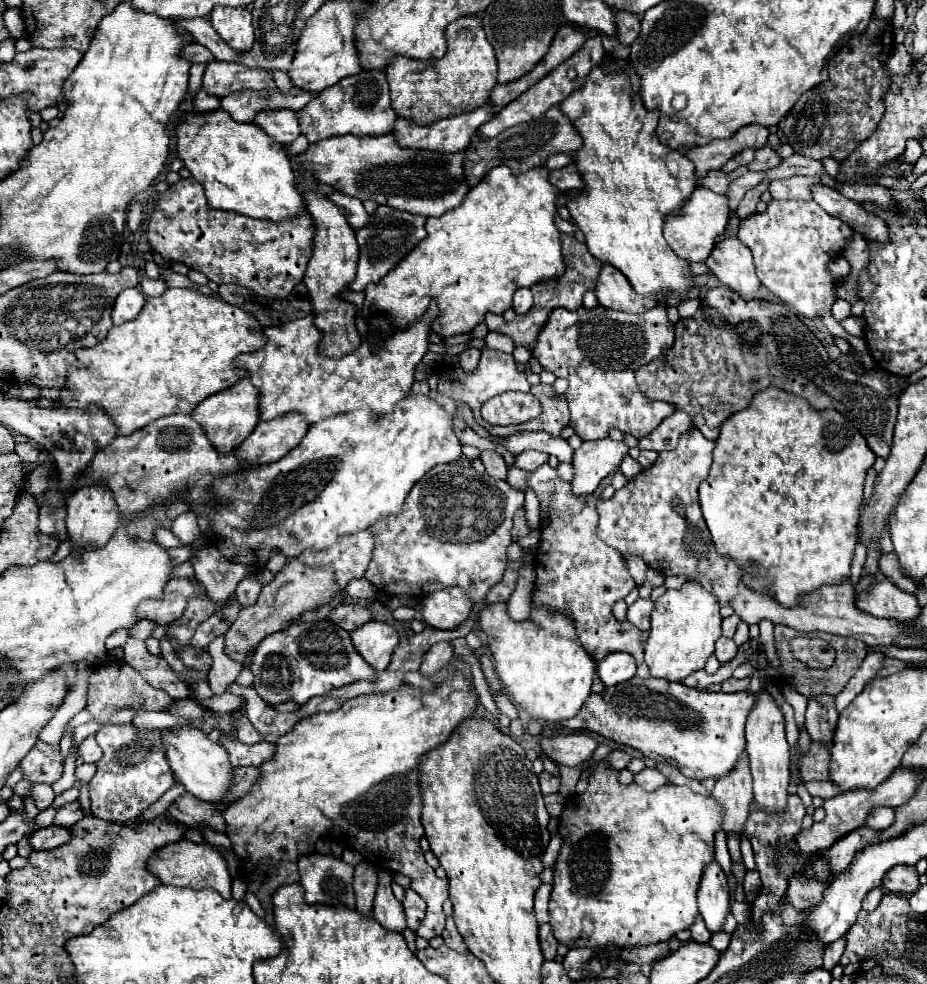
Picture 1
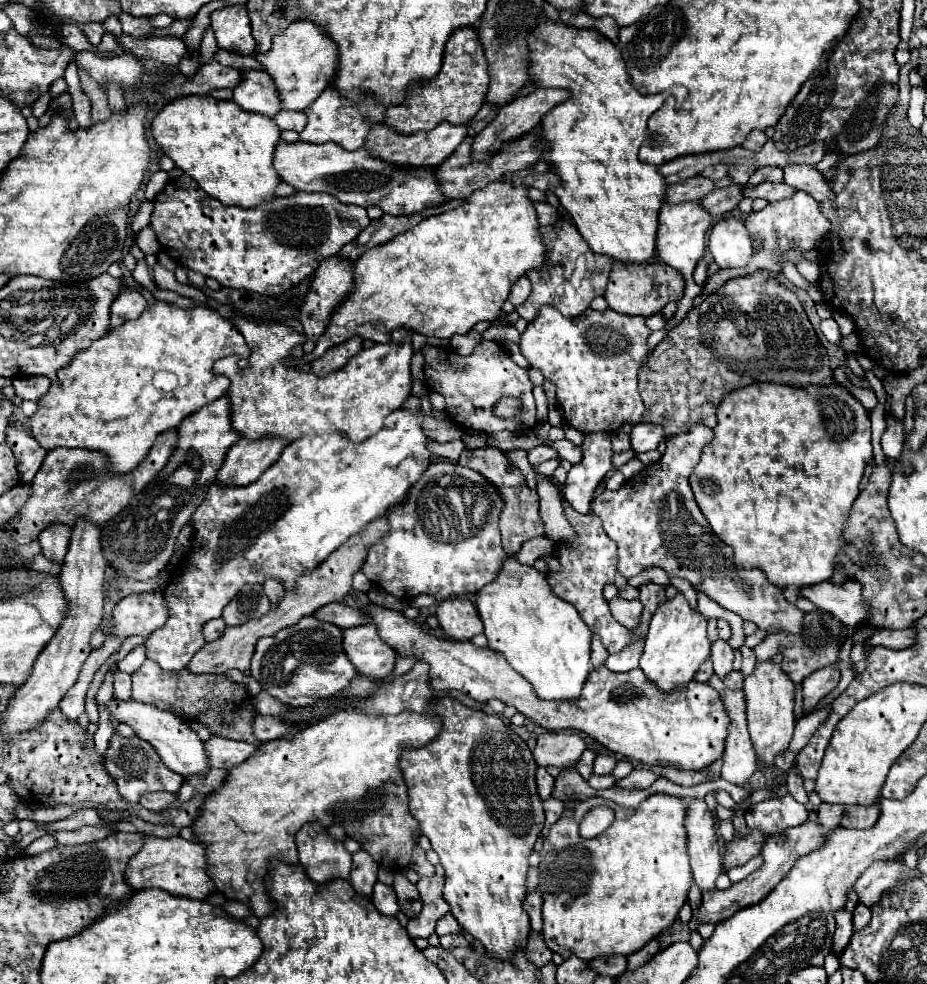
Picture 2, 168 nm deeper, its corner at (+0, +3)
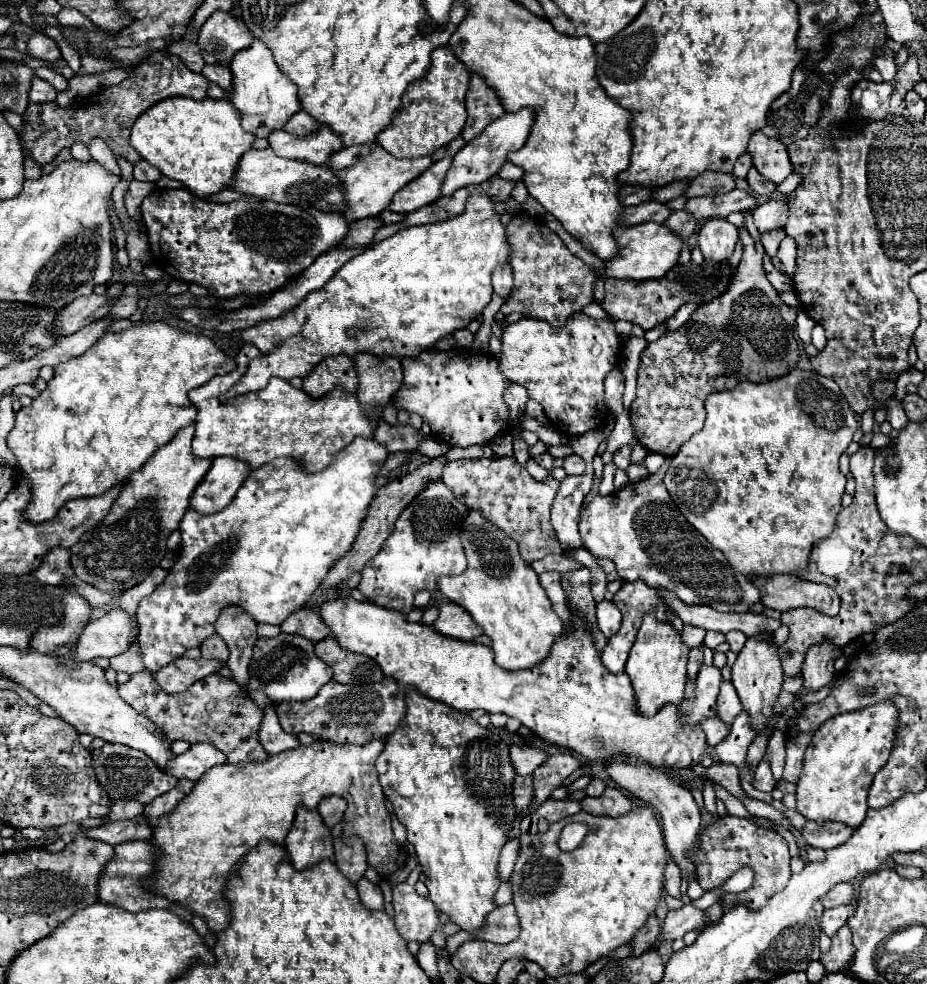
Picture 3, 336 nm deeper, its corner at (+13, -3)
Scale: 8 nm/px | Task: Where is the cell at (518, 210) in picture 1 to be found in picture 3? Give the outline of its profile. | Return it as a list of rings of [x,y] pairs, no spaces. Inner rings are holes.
[[[471,194],[465,212],[455,218],[399,230],[393,234],[393,238],[381,240],[377,246],[365,250],[365,254],[351,258],[321,290],[317,290],[317,294],[311,294],[285,318],[279,318],[277,322],[259,322],[253,328],[233,334],[239,344],[251,342],[259,346],[263,356],[251,360],[245,376],[229,390],[229,396],[261,390],[267,386],[271,376],[285,380],[295,376],[305,378],[305,374],[309,374],[315,364],[333,354],[347,354],[351,358],[355,352],[397,358],[417,356],[443,336],[467,328],[469,322],[481,316],[481,310],[493,296],[491,274],[497,266],[509,262],[509,248],[511,246],[507,242],[505,226],[501,224],[501,214],[495,210],[495,200],[487,194]]]

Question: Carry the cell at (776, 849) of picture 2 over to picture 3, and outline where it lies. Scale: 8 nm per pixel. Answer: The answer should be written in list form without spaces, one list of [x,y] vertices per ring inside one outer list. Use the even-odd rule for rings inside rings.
[[[687,904],[679,910],[673,910],[673,912],[669,910],[667,918],[663,922],[661,938],[657,940],[657,944],[653,948],[657,948],[661,942],[673,942],[677,938],[683,938],[691,930],[703,930],[705,924],[709,924],[707,912],[695,908],[693,904]]]

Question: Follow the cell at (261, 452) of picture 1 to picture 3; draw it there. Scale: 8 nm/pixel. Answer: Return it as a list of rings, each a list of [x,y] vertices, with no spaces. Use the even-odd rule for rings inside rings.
[[[229,456],[213,458],[209,472],[193,492],[191,508],[203,514],[213,514],[223,510],[235,498],[237,490],[241,488],[249,472],[251,472],[249,464],[237,458]]]

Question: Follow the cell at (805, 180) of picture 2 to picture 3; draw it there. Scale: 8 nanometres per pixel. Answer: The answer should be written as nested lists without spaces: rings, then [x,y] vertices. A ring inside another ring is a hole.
[[[761,130],[751,136],[747,152],[751,154],[753,166],[759,174],[773,184],[781,184],[793,172],[785,146],[773,138],[767,138]]]

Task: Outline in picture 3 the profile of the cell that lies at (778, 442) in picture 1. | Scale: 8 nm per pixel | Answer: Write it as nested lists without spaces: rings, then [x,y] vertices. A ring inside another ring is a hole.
[[[793,370],[793,374],[779,378],[777,382],[763,382],[763,384],[753,384],[753,382],[741,382],[737,384],[737,388],[733,390],[725,390],[725,392],[715,392],[705,400],[705,410],[707,410],[707,418],[705,418],[705,426],[703,430],[699,430],[697,434],[693,434],[683,446],[681,450],[673,456],[671,468],[665,474],[665,486],[671,494],[671,498],[675,500],[675,504],[679,506],[679,510],[683,512],[683,516],[689,520],[689,524],[693,524],[709,542],[711,546],[715,546],[717,550],[721,550],[727,558],[727,562],[741,572],[743,576],[751,578],[751,576],[775,576],[775,574],[795,574],[799,570],[805,570],[805,566],[809,564],[809,554],[811,548],[817,540],[825,538],[831,534],[833,526],[835,526],[835,518],[841,510],[841,496],[845,492],[845,474],[841,474],[839,470],[839,456],[847,450],[847,446],[853,440],[853,434],[859,426],[857,414],[849,408],[847,400],[843,398],[839,386],[817,374],[817,372],[807,372],[807,370]]]

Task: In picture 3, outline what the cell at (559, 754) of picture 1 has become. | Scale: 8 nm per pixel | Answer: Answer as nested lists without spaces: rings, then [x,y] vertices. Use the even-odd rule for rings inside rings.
[[[511,746],[511,758],[517,774],[527,776],[533,774],[549,758],[549,754],[539,746]]]

